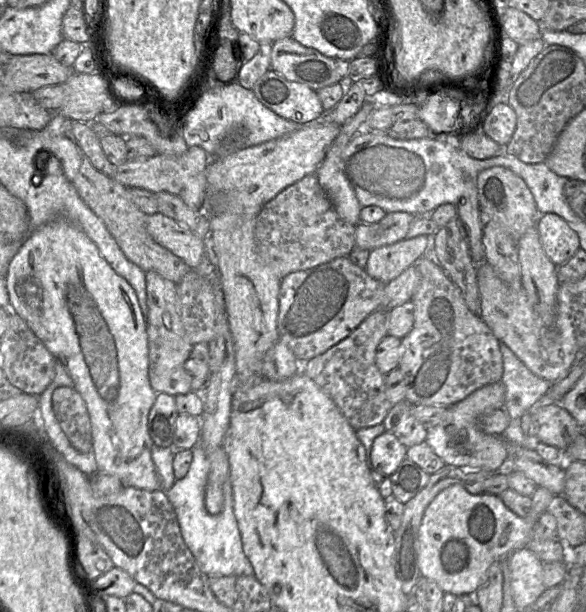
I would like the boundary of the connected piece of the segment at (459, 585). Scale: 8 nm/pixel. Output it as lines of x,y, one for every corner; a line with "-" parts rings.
452,485
430,502
424,511
418,530
418,567
422,577
437,584
444,592
453,595
474,595
485,582
489,566
510,555
513,551
526,546
539,516
546,511
553,494
545,487
536,487
530,496
532,505
526,517
511,512
498,495
489,493
470,494
461,485

